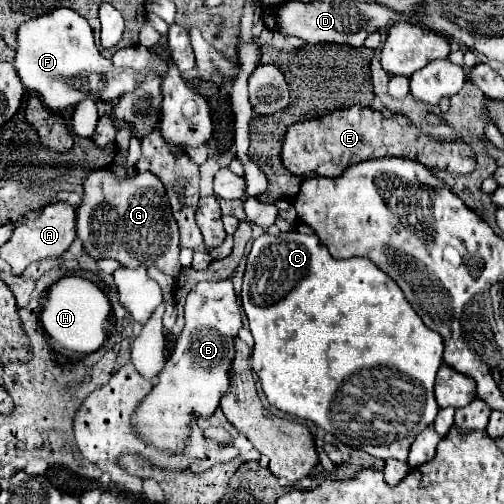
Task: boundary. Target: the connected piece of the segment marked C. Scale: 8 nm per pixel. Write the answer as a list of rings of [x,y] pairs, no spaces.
[[[283,232],[279,236],[271,236],[271,234],[263,234],[259,236],[253,246],[251,252],[247,256],[247,270],[245,270],[245,278],[243,278],[243,292],[241,292],[241,302],[243,302],[243,310],[249,318],[249,328],[255,340],[253,346],[253,354],[251,354],[251,368],[257,372],[263,392],[269,400],[271,406],[275,406],[277,410],[283,410],[287,414],[293,414],[297,418],[305,418],[315,422],[319,428],[323,428],[325,432],[333,434],[337,440],[341,440],[343,444],[351,446],[351,448],[359,448],[365,450],[367,454],[387,460],[387,458],[397,458],[397,460],[407,460],[407,452],[411,442],[415,440],[415,436],[425,430],[429,424],[433,424],[439,406],[435,402],[435,392],[433,392],[433,384],[435,384],[435,374],[441,366],[441,354],[443,354],[443,338],[429,330],[417,316],[417,312],[411,308],[411,304],[407,304],[403,292],[399,290],[399,286],[389,280],[389,276],[385,276],[373,262],[369,262],[367,258],[349,258],[349,260],[335,260],[327,248],[319,242],[319,238],[315,234],[299,234],[299,232]]]

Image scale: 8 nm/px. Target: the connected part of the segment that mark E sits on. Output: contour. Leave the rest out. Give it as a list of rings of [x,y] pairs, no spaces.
[[[351,106],[343,110],[333,110],[323,118],[313,118],[297,122],[287,128],[281,160],[283,166],[297,176],[317,174],[317,176],[339,176],[349,164],[357,164],[369,158],[399,156],[421,162],[429,168],[449,170],[453,174],[471,174],[475,170],[475,154],[471,144],[463,140],[445,140],[423,134],[417,126],[411,124],[407,116],[385,118],[379,110],[365,106]]]

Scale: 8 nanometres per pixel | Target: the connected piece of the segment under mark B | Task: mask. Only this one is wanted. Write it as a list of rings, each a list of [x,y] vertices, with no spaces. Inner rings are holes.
[[[231,280],[201,282],[191,288],[185,304],[185,328],[177,336],[175,350],[159,372],[157,384],[133,416],[137,432],[147,442],[161,450],[181,452],[191,416],[209,416],[215,412],[219,398],[229,390],[229,368],[235,354],[233,338],[239,328],[241,314]]]

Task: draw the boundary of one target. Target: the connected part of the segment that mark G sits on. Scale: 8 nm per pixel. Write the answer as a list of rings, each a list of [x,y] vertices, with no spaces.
[[[111,168],[93,170],[83,182],[83,202],[77,208],[77,236],[85,250],[93,258],[113,258],[125,268],[151,268],[155,266],[167,276],[177,276],[181,272],[179,264],[179,228],[171,216],[171,206],[167,204],[167,192],[159,176],[153,172],[137,172],[133,176],[117,176]]]

